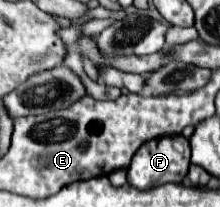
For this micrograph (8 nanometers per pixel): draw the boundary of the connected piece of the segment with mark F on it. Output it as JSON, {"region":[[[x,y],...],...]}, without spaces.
{"region":[[[183,135],[153,139],[141,145],[139,151],[133,155],[133,161],[127,169],[127,181],[141,191],[165,183],[181,183],[189,171],[189,165],[191,165],[191,149],[189,149],[189,141]]]}

